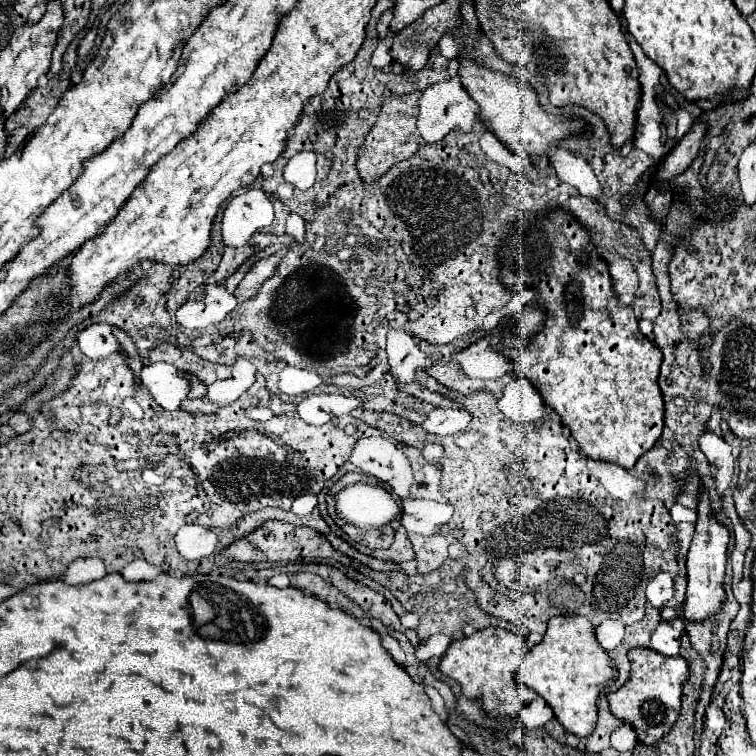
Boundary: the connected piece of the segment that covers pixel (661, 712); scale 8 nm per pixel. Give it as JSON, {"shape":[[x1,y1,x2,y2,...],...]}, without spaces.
{"shape":[[644,648,630,650,628,658,632,666,630,678,622,688,608,694,610,712,622,722,632,724,640,742,656,744,656,740,660,740,664,732,670,732,672,724,678,720,682,684,688,678,688,664,682,656,662,656,654,650]]}

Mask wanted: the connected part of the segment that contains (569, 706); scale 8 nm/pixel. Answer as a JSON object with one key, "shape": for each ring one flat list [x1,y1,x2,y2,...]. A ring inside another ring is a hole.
{"shape":[[552,616,542,642,526,652,518,672,522,680,552,706,554,716,570,734,592,734,596,726,596,698,614,678,614,668,608,652,598,644,588,618]]}

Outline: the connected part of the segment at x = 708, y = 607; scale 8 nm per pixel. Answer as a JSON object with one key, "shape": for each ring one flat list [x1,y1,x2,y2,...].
{"shape":[[700,492,698,502,698,522,696,522,696,534,686,558,686,576,688,576,688,592,684,602,684,618,688,622,702,622,706,618,712,618,716,612,720,612,722,604,726,602,724,592,724,570,726,570,726,548,728,548,728,528,724,524,718,524,710,516,710,500]]}

